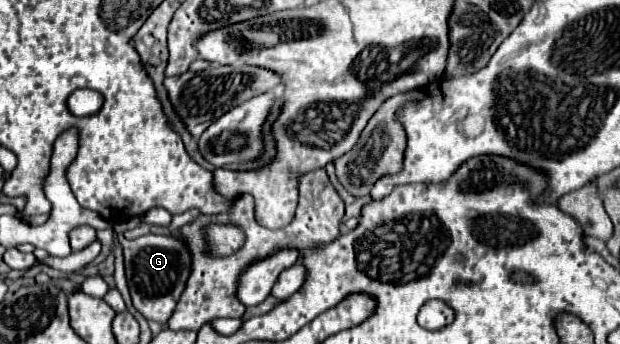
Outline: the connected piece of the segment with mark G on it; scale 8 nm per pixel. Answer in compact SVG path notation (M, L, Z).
M146 234L134 240L120 238L120 244L124 248L124 266L126 266L126 278L134 308L146 320L156 320L160 324L166 324L170 314L174 312L174 306L190 274L190 254L184 242L180 242L176 236Z

